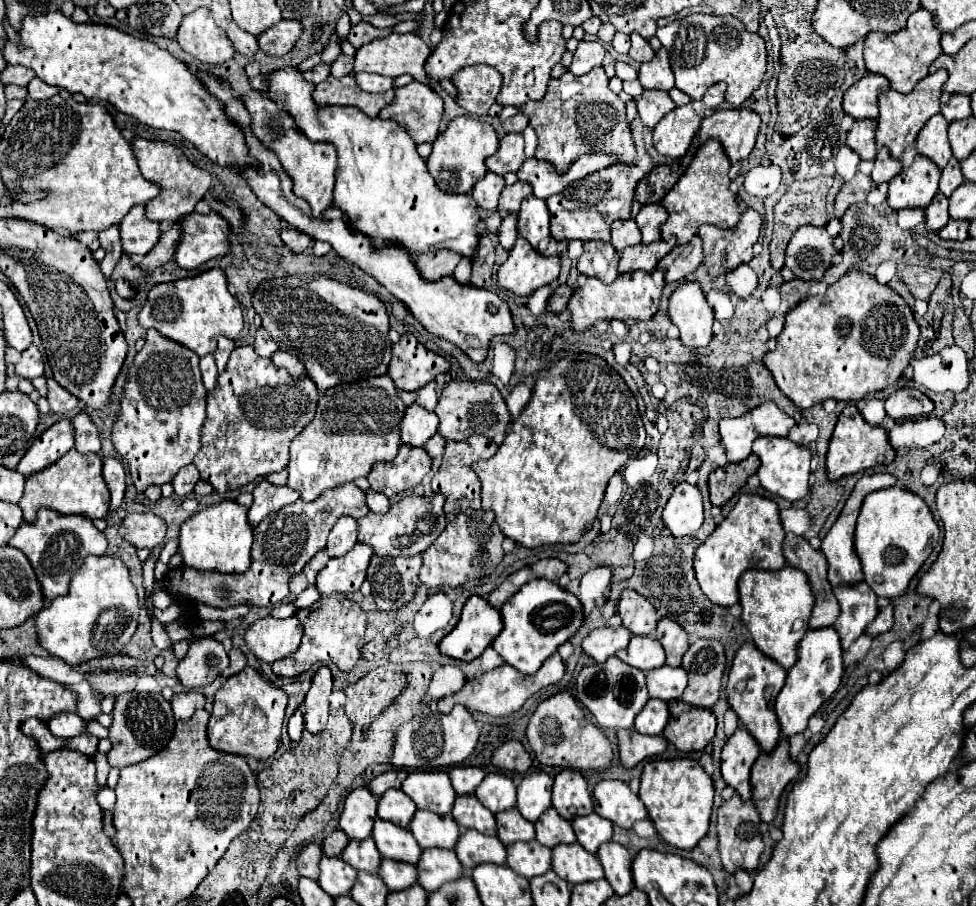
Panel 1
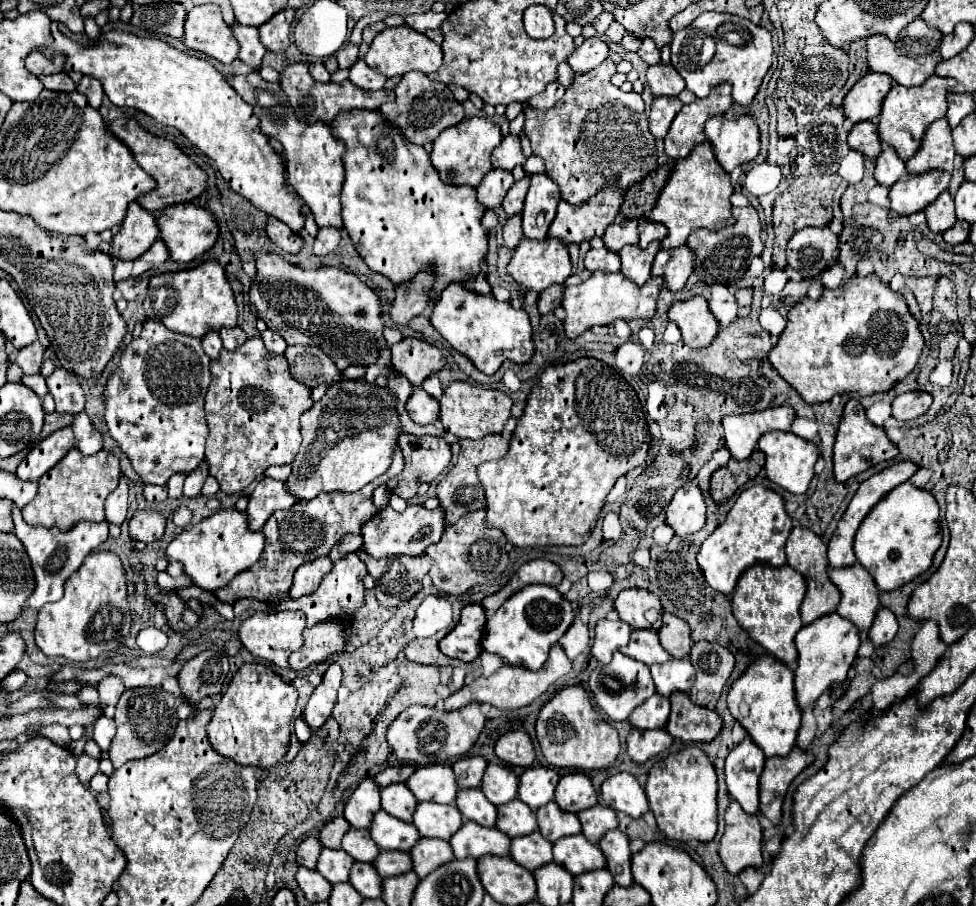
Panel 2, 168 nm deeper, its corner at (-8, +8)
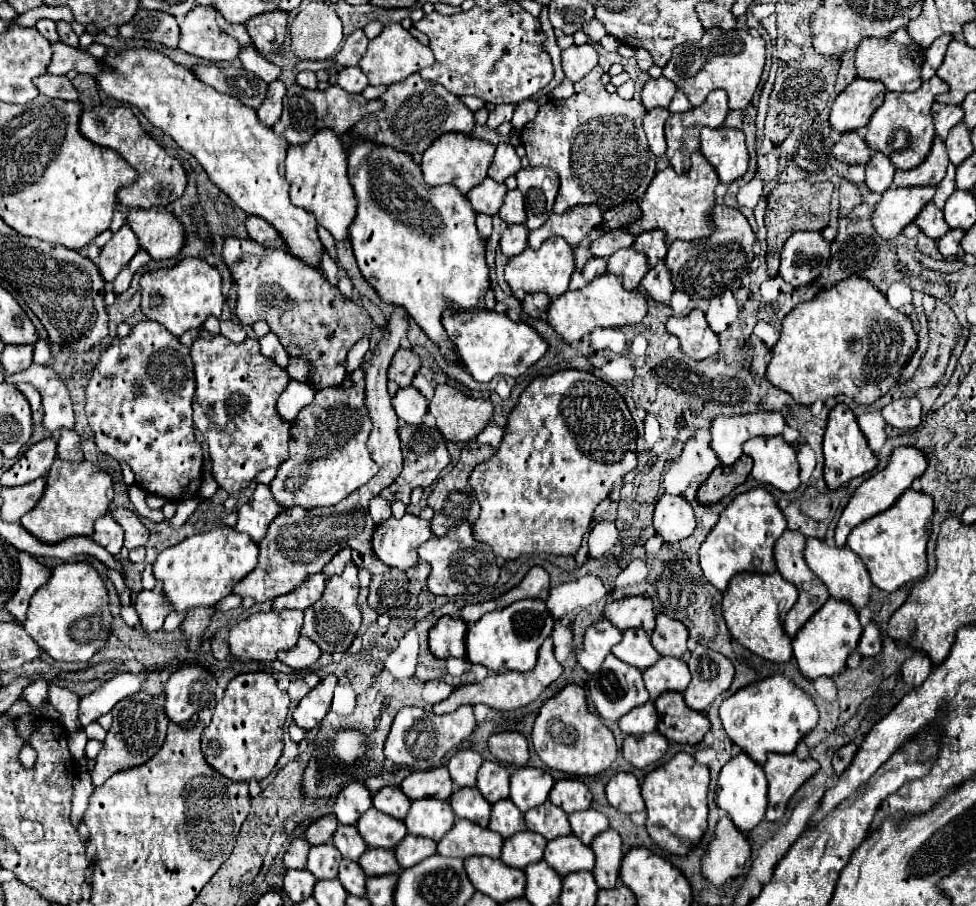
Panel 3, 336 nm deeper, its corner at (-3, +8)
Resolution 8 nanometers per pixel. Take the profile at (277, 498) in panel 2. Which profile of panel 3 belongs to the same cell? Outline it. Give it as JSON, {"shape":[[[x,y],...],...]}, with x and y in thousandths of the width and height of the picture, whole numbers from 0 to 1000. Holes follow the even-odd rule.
{"shape":[[[263,535],[259,542],[259,549],[245,562],[245,575],[241,579],[243,586],[253,588],[261,599],[265,599],[276,577],[288,566],[288,557],[278,549],[276,535]]]}

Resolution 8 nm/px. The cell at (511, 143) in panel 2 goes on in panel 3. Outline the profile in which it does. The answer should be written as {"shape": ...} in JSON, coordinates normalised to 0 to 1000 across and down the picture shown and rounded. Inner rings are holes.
{"shape":[[[511,158],[505,180],[501,184],[501,195],[515,202],[522,193],[528,193],[532,187],[534,187],[534,180],[528,169],[528,162],[524,158]]]}

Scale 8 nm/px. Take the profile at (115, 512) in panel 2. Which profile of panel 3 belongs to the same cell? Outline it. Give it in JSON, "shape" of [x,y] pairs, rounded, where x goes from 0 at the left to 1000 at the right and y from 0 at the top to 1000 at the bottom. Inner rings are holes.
{"shape":[[[110,564],[101,575],[97,575],[97,588],[95,595],[106,602],[114,613],[122,613],[126,604],[126,584],[124,579],[114,571],[114,564]]]}

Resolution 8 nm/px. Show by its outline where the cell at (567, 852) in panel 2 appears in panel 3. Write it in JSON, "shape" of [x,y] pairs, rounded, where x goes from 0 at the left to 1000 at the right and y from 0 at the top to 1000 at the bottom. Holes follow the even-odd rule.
{"shape":[[[581,922],[581,924],[571,924],[560,930],[558,950],[575,968],[579,968],[595,959],[606,961],[610,955],[610,944],[608,944],[608,937],[597,933],[589,922]]]}

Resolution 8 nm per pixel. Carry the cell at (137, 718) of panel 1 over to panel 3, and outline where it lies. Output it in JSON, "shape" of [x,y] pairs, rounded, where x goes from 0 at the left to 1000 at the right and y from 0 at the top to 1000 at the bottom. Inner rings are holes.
{"shape":[[[149,763],[128,769],[126,774],[122,774],[122,778],[118,778],[118,783],[114,787],[116,787],[116,800],[110,807],[106,827],[99,836],[99,844],[93,851],[97,869],[106,866],[116,853],[120,853],[124,849],[132,849],[132,847],[153,840],[165,827],[165,822],[169,818],[171,800],[173,800],[171,789],[167,787],[167,778],[161,776],[161,769],[157,769]]]}

